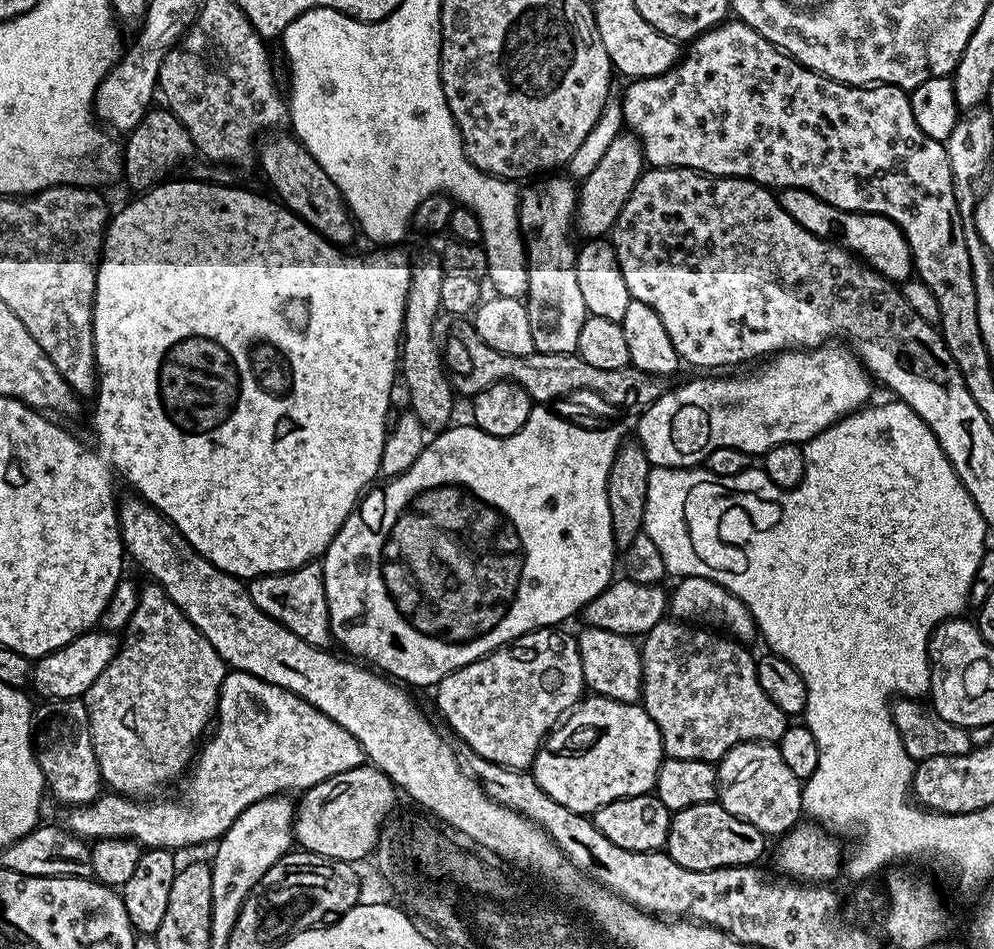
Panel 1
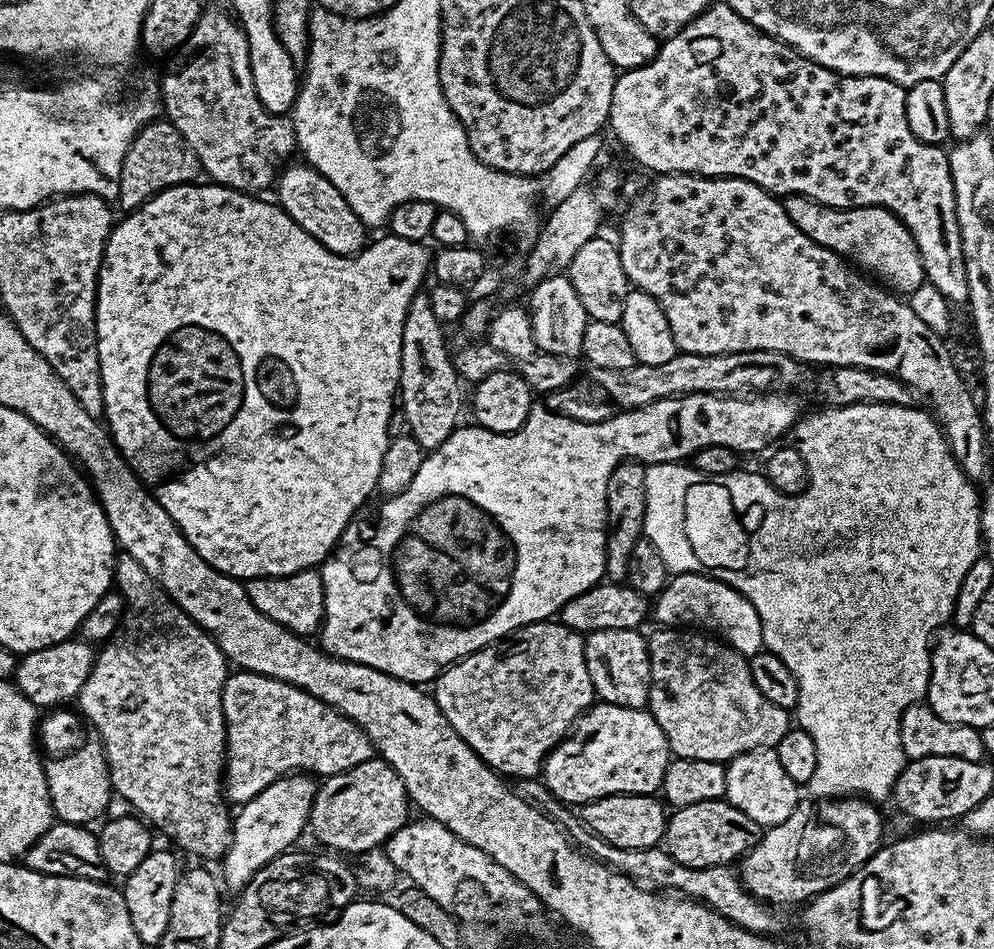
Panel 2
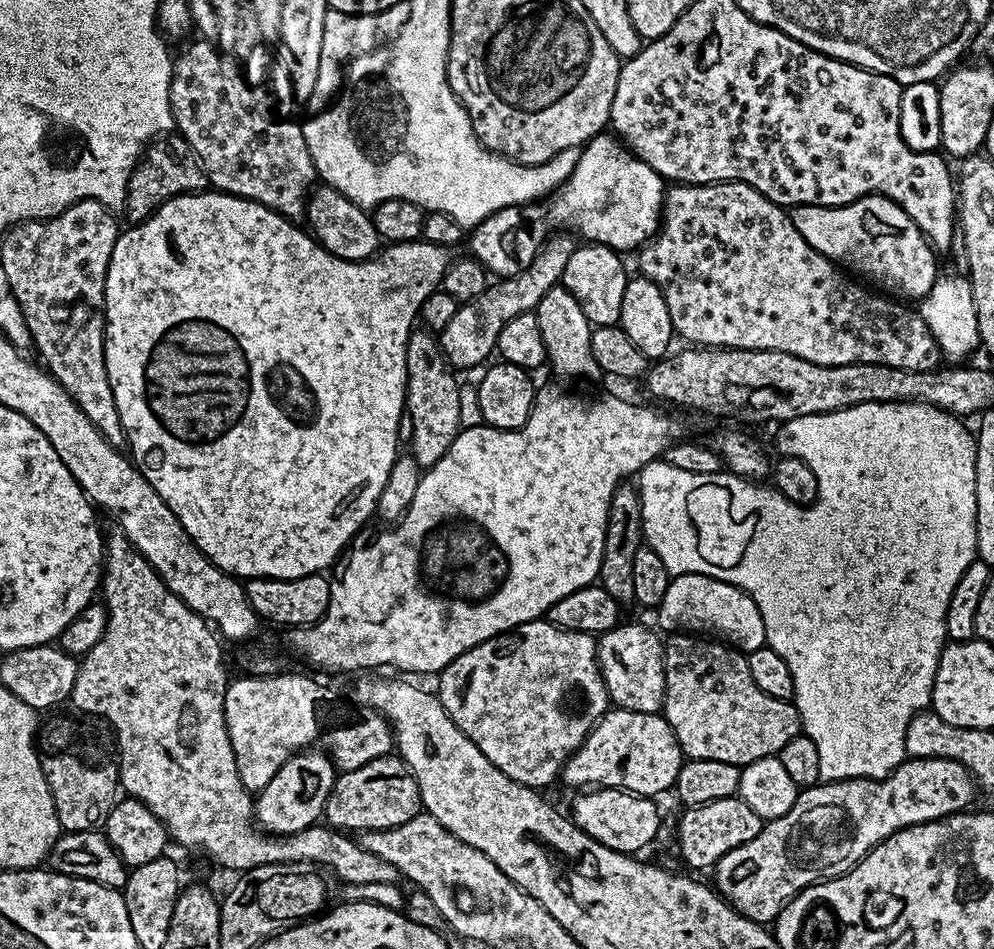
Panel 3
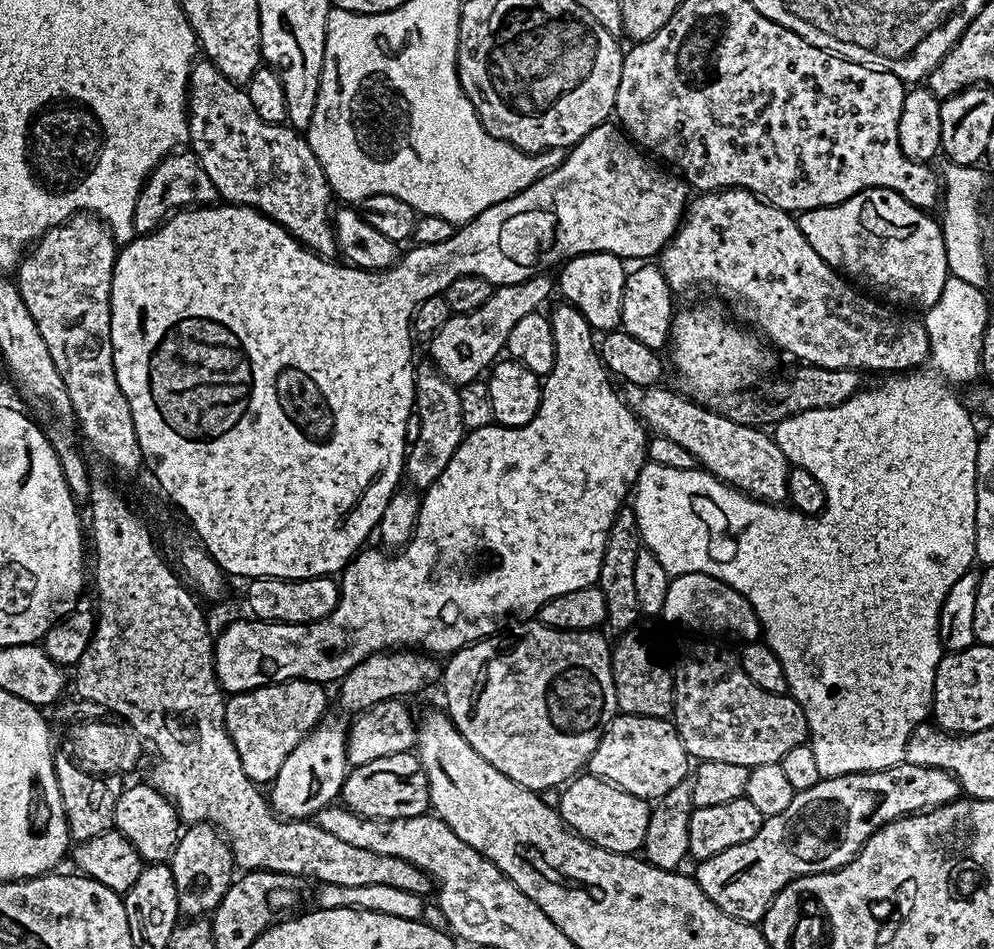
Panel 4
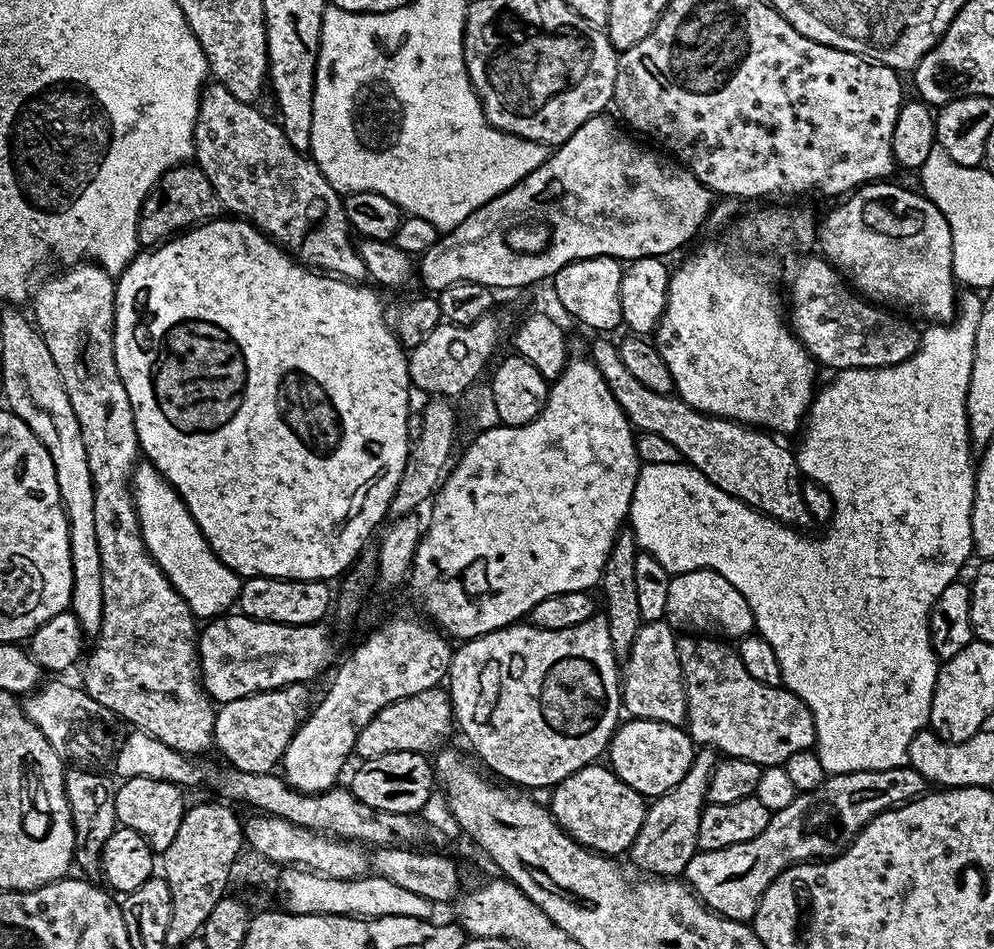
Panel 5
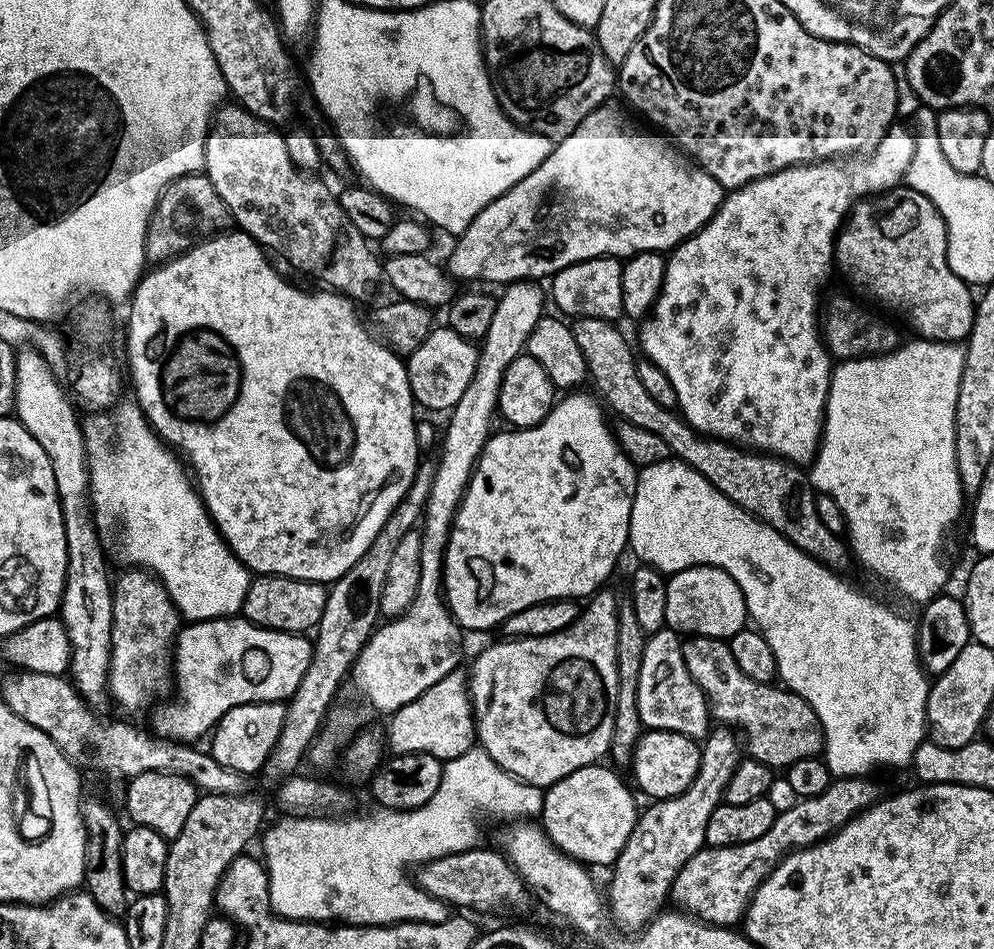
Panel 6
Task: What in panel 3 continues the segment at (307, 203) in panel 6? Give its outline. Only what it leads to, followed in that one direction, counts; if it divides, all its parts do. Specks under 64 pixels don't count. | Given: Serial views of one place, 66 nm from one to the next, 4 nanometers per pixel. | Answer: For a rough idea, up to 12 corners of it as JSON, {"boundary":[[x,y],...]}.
{"boundary":[[237,57],[172,66],[175,131],[213,189],[305,215],[304,129],[256,112]]}

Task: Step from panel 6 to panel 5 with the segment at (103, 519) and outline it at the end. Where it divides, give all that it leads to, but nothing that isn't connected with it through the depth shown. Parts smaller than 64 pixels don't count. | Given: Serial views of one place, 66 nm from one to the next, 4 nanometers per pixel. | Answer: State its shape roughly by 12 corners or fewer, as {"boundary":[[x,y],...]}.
{"boundary":[[153,464],[130,481],[142,538],[197,618],[219,618],[241,577],[216,557]]}

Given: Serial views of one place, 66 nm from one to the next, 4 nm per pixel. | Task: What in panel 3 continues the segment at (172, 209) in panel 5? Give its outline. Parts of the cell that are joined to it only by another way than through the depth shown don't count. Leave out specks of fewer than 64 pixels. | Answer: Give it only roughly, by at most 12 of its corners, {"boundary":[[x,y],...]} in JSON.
{"boundary":[[183,136],[149,144],[130,174],[122,215],[151,218],[170,198],[208,187]]}

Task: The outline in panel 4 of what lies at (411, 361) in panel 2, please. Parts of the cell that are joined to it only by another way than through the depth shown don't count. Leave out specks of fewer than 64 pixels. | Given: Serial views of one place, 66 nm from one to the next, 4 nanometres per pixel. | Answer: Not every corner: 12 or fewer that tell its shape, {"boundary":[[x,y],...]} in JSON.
{"boundary":[[416,368],[406,480],[429,488],[464,441],[461,389]]}

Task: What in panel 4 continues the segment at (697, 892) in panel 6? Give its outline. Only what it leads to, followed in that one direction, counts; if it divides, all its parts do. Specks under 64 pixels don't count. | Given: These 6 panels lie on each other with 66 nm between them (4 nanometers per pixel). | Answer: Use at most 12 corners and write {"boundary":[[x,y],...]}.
{"boundary":[[907,762],[821,778],[750,842],[699,861],[718,910],[759,925],[790,882],[846,866],[882,826],[952,804]]}

